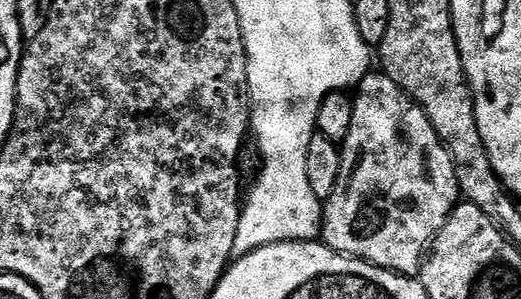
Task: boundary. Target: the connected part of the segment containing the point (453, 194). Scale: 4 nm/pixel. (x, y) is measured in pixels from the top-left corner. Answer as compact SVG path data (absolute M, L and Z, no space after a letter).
M372 71L356 87L352 100L354 103L352 127L348 131L344 144L341 146L341 151L343 157L350 157L350 165L354 165L354 161L358 161L358 165L362 165L362 169L358 169L358 177L354 177L354 185L350 185L350 193L354 193L354 197L350 197L350 213L358 213L358 205L362 205L362 193L370 193L370 197L374 197L374 193L378 193L378 197L382 197L382 213L386 213L386 217L382 217L382 229L374 229L374 233L370 233L370 237L358 237L358 233L346 233L346 237L342 237L342 241L334 241L334 246L342 245L342 250L354 249L354 257L357 257L359 261L367 261L370 265L388 269L391 273L400 273L404 277L417 278L423 260L434 244L435 237L445 227L447 221L450 220L450 213L453 212L460 201L460 190L456 179L454 160L450 158L450 152L442 146L442 141L436 135L436 131L432 127L430 120L424 115L424 111L407 95L406 90L392 82L392 79L385 73Z

